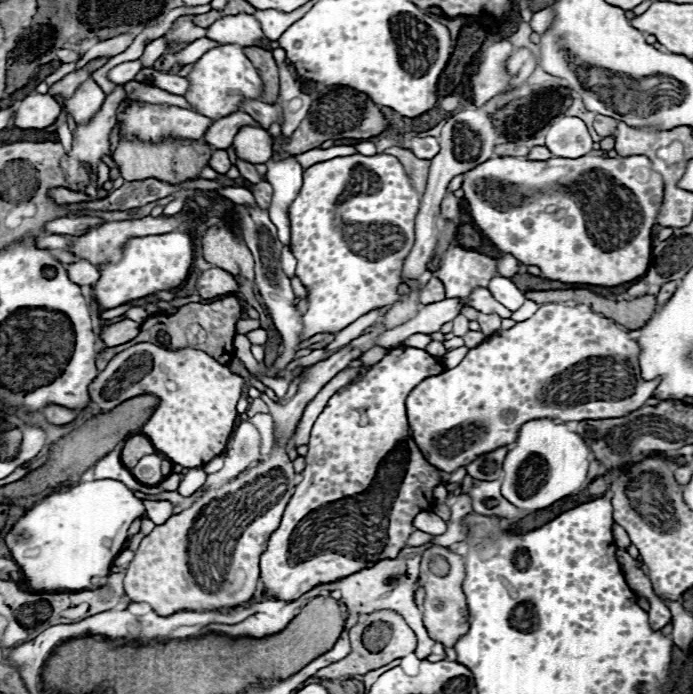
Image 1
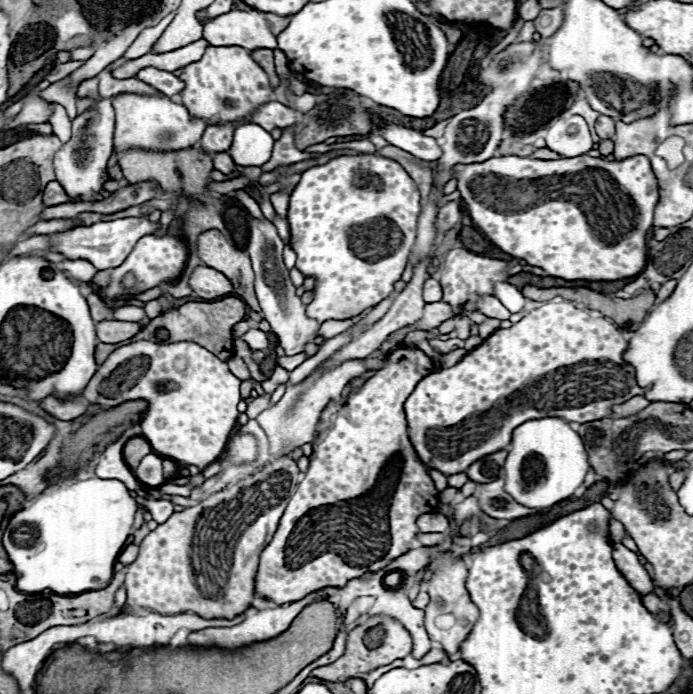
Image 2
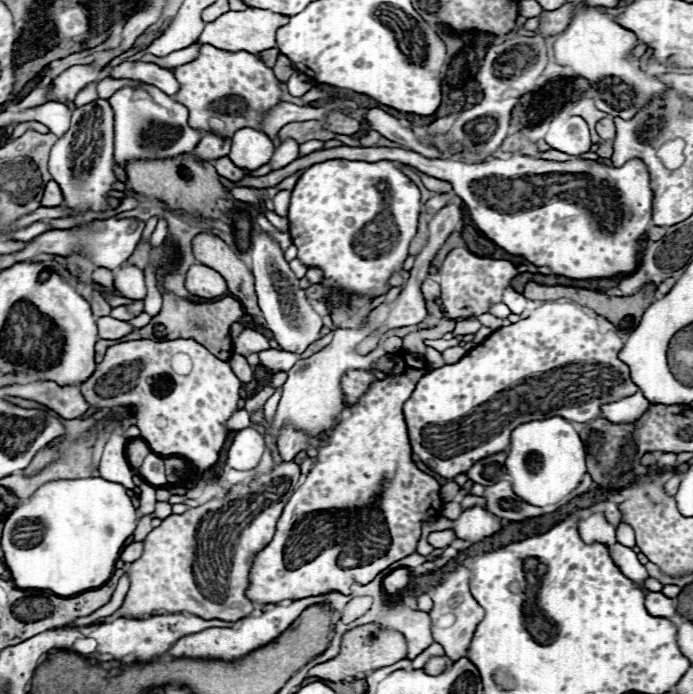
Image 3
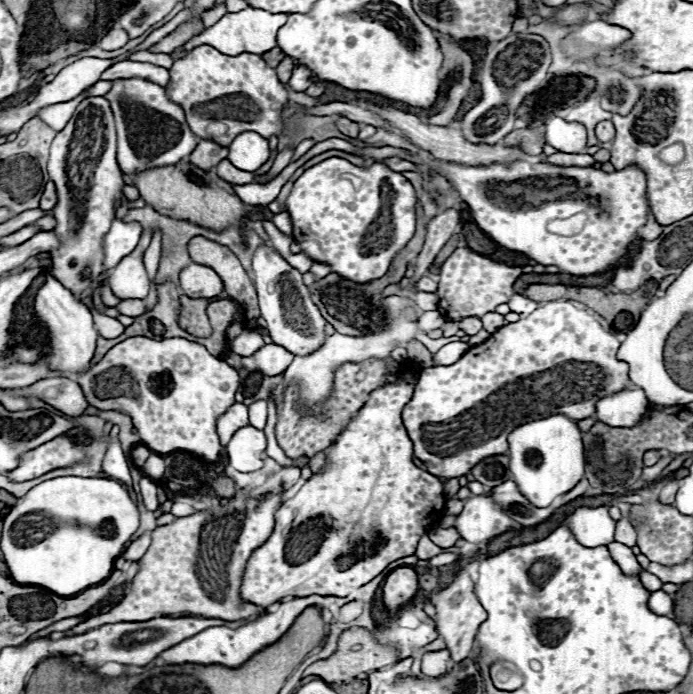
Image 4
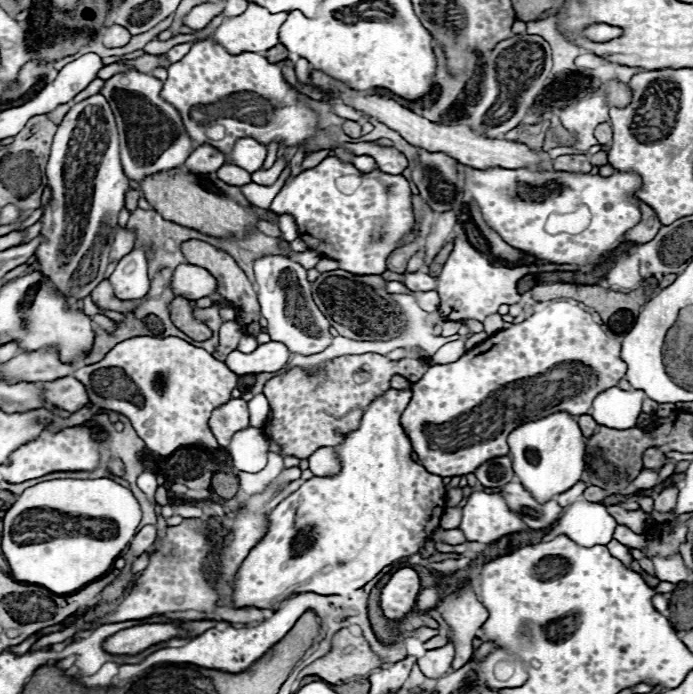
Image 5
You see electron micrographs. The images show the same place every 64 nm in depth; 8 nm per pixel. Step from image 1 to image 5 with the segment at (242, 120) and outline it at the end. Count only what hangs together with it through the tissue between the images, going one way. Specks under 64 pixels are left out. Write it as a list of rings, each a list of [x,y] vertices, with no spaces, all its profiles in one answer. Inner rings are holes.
[[[204,144],[204,146],[196,148],[196,150],[188,156],[188,160],[184,162],[184,166],[188,168],[188,172],[214,174],[214,172],[220,168],[220,164],[224,164],[224,160],[226,160],[226,156],[224,156],[220,150],[216,150],[216,148],[212,148],[212,146]]]

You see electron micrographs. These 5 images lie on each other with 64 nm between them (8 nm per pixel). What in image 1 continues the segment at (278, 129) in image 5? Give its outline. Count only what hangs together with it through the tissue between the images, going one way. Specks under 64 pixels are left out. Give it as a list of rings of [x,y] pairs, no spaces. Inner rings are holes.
[[[224,44],[208,50],[194,68],[186,76],[190,86],[184,98],[188,100],[194,112],[204,112],[204,116],[212,120],[220,120],[220,116],[230,116],[232,112],[242,110],[240,104],[246,100],[258,100],[264,94],[264,82],[258,76],[252,62],[244,56],[244,50],[236,44]]]

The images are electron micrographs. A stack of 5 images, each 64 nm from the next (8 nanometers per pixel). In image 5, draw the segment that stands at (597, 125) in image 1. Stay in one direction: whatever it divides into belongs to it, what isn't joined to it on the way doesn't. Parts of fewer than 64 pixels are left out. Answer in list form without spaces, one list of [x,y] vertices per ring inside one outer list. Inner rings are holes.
[[[604,122],[604,124],[600,124],[600,126],[596,128],[594,136],[596,136],[598,144],[602,144],[602,146],[610,144],[610,142],[612,142],[612,128],[610,128],[610,124],[606,124],[606,122]]]

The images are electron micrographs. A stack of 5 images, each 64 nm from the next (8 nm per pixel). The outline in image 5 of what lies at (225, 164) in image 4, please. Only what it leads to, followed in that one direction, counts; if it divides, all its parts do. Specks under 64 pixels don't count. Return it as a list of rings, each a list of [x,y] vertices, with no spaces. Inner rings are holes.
[[[224,164],[218,170],[218,178],[224,180],[226,184],[232,184],[232,186],[246,186],[246,184],[252,182],[250,180],[250,172],[246,172],[240,166],[234,166],[234,164]]]

